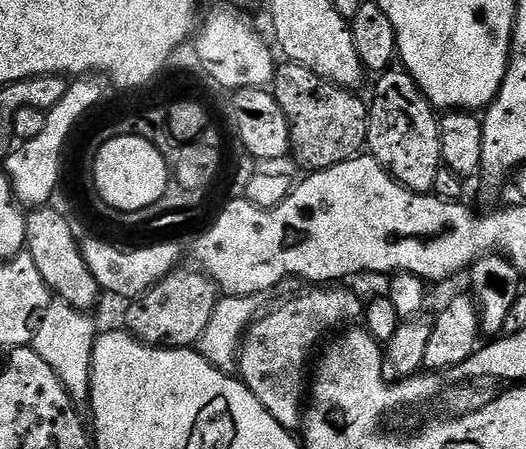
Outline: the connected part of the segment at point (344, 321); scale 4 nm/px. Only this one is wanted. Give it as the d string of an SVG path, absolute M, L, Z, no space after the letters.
M307 288L304 294L291 298L288 302L280 304L276 310L271 310L267 315L256 317L255 321L247 327L247 333L243 335L243 341L237 355L237 374L261 400L265 412L281 424L281 428L295 432L300 429L305 409L305 399L309 394L309 366L307 361L320 349L319 341L326 336L330 330L342 331L364 317L365 302L359 299L351 290L335 290L339 288Z

